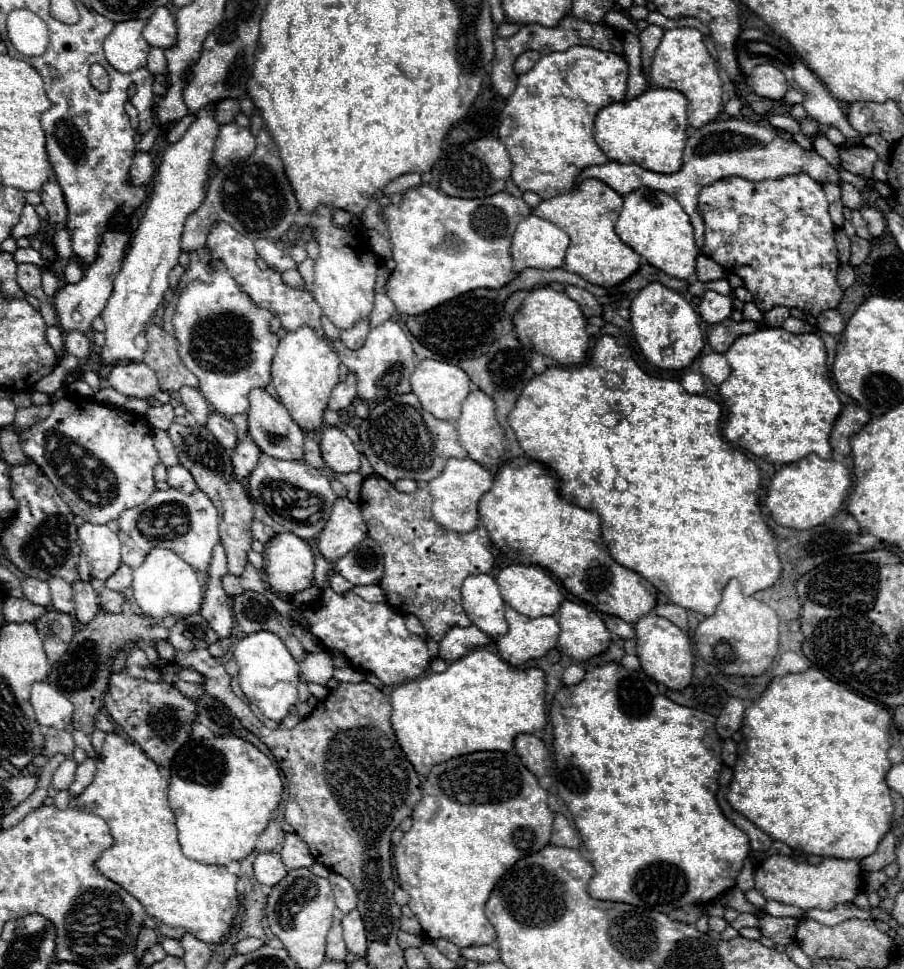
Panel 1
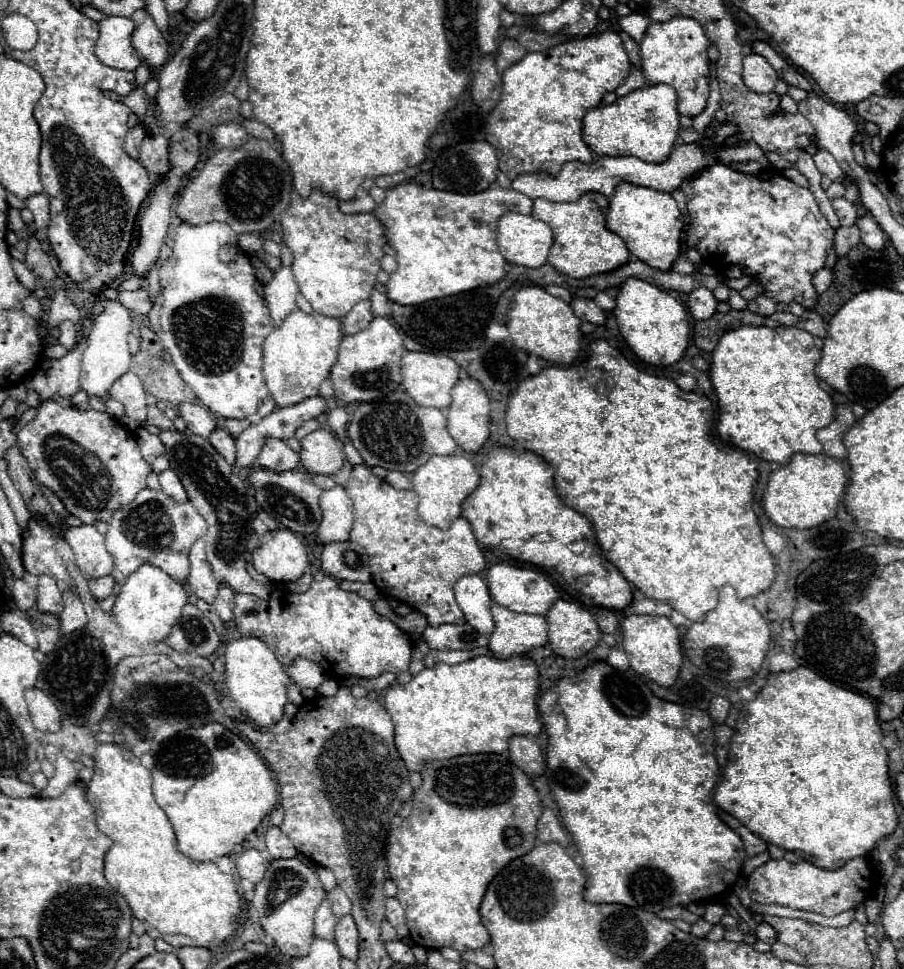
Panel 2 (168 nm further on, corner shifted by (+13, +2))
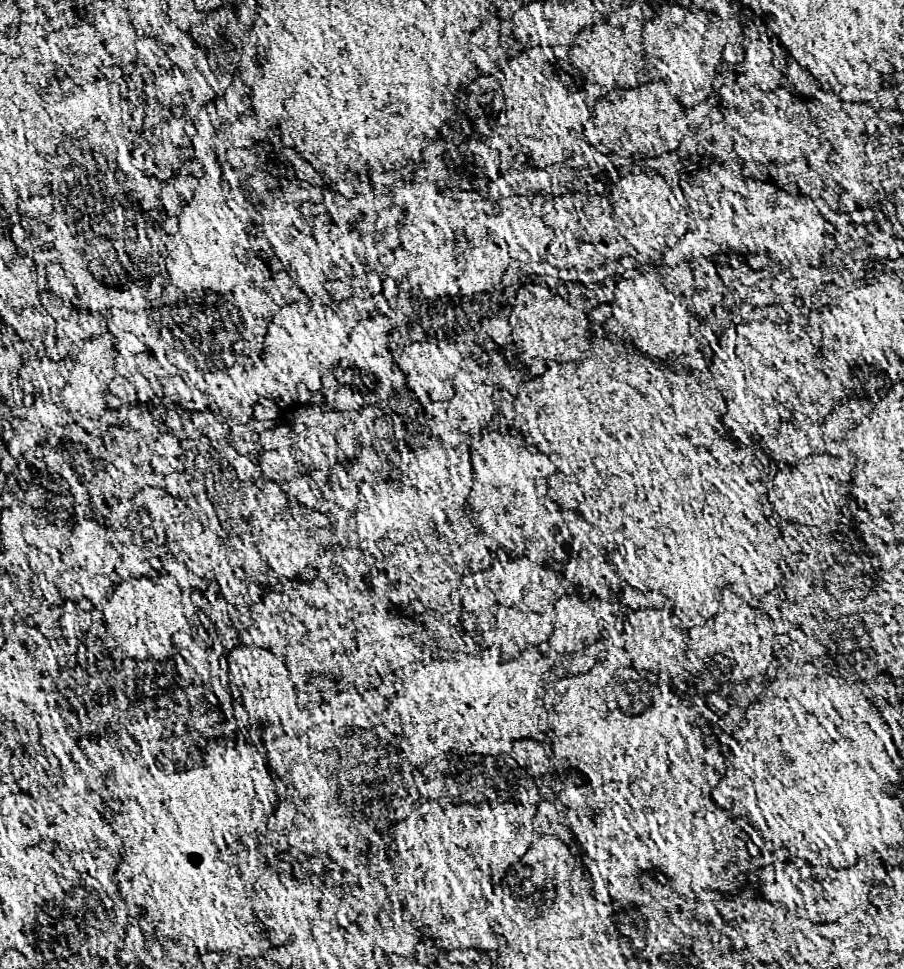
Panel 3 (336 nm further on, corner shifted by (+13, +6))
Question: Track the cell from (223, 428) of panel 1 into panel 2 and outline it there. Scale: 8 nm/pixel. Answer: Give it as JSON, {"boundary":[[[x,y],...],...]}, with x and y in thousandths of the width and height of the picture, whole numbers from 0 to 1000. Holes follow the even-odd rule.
{"boundary":[[[239,442],[232,450],[232,458],[248,471],[248,475],[252,479],[259,479],[259,471],[261,471],[261,456],[254,448],[250,448],[246,442]]]}

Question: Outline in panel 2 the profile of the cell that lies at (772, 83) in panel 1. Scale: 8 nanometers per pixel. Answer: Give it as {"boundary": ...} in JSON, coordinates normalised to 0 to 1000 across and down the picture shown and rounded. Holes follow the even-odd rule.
{"boundary":[[[827,56],[823,60],[823,87],[832,95],[854,95],[863,83],[861,74],[841,56]]]}

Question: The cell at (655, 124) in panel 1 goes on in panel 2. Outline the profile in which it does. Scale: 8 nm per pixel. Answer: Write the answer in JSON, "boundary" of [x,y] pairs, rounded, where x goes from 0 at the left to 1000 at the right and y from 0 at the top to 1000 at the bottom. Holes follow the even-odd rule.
{"boundary":[[[723,87],[701,93],[673,109],[655,111],[646,120],[646,147],[662,161],[704,161],[712,167],[732,167],[741,161],[752,136],[748,105],[746,91],[739,87]]]}

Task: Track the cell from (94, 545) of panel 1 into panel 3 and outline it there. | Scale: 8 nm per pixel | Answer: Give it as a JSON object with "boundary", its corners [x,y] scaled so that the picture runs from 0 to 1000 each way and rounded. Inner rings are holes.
{"boundary":[[[93,535],[80,545],[77,566],[86,586],[100,594],[122,596],[133,582],[133,574],[122,561],[117,545],[104,535]]]}

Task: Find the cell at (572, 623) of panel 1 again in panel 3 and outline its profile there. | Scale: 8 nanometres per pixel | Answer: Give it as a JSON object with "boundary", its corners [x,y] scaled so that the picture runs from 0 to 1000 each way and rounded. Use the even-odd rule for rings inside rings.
{"boundary":[[[622,613],[611,632],[611,656],[606,665],[615,673],[637,673],[665,658],[666,642],[656,634],[653,621],[639,613]]]}

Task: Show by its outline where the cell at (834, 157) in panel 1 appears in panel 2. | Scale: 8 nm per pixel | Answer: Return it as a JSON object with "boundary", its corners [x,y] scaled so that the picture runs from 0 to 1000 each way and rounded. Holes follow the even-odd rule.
{"boundary":[[[905,155],[903,159],[900,159],[900,169],[903,169],[903,173],[912,180],[912,182],[916,182],[920,188],[934,188],[934,184],[936,184],[936,180],[934,180],[934,175],[927,171],[927,167],[923,165],[923,161],[918,161],[914,155]]]}

